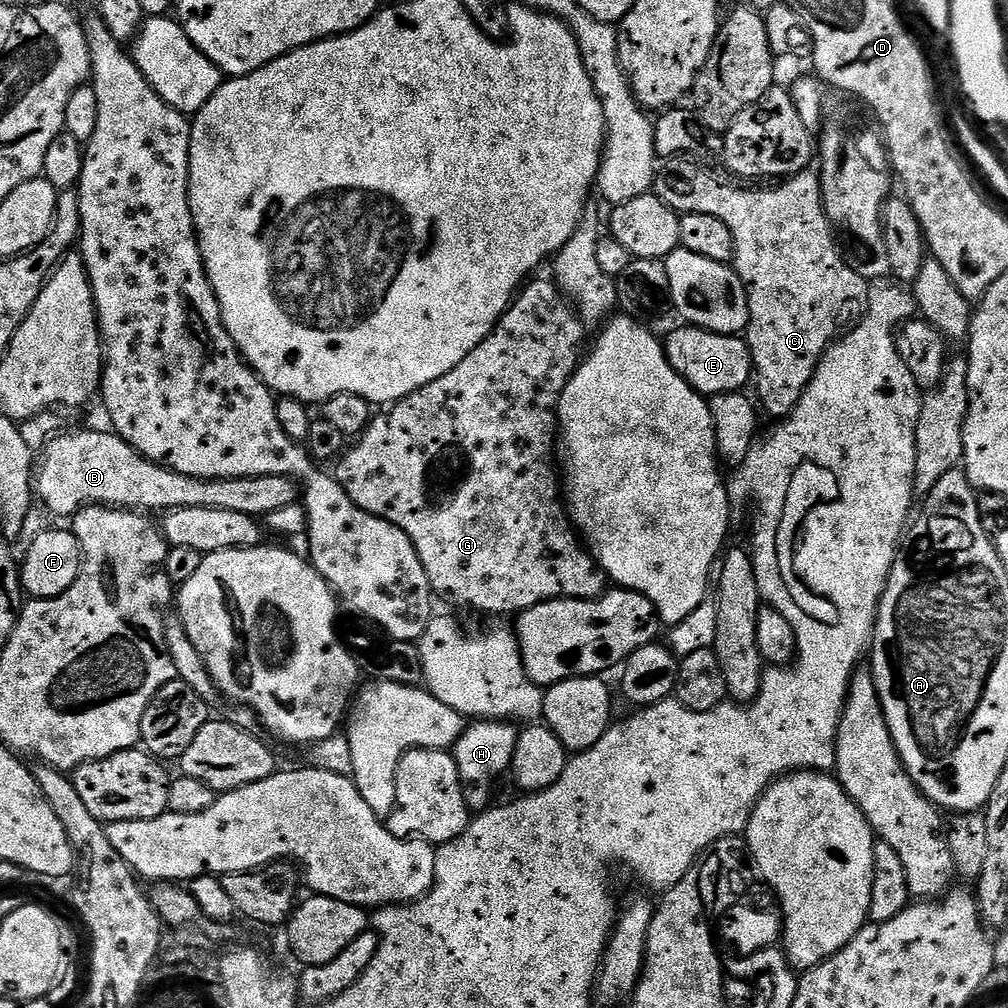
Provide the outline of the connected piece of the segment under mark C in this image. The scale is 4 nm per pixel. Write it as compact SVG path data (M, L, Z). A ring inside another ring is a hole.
M692 158L665 159L656 174L654 195L678 214L710 214L710 218L718 218L718 222L726 222L726 226L730 226L736 251L734 269L748 292L749 324L746 339L748 349L752 352L755 395L763 411L765 408L775 418L789 416L794 406L798 406L806 386L810 386L825 352L845 332L851 332L868 313L869 281L863 280L844 260L832 221L824 209L820 178L815 171L800 172L785 179L781 188L751 192L748 188L731 188L716 180L714 173L699 166L704 167Z

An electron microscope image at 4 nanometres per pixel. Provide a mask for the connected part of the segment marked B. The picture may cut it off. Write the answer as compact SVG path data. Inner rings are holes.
M111 430L105 432L72 432L69 436L57 435L49 439L42 449L42 455L34 468L34 496L41 500L53 517L71 518L90 504L102 504L114 508L139 510L145 514L163 514L174 508L209 508L210 510L231 510L238 514L250 514L257 518L267 518L274 510L297 503L302 496L302 488L290 476L262 474L242 478L222 478L221 480L199 480L186 474L178 474L172 468L163 468L140 456L133 448Z

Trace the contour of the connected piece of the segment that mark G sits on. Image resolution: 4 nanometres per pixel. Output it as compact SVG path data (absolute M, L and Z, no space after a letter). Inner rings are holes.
M536 280L525 283L518 295L513 299L509 309L496 324L495 330L450 374L422 386L406 398L397 400L387 409L388 416L373 415L368 429L360 433L358 442L347 449L339 457L334 469L336 481L350 494L350 498L362 510L388 520L398 526L410 538L422 566L426 570L426 578L430 578L430 586L437 597L452 596L456 604L465 604L468 608L477 608L480 612L493 612L496 616L508 616L533 608L543 600L594 600L603 596L606 591L606 577L599 564L587 547L582 546L562 499L562 484L557 479L558 472L554 464L554 449L558 444L558 412L560 399L578 367L582 356L580 343L584 340L585 321L580 319L577 305L562 291L559 283L548 280Z

